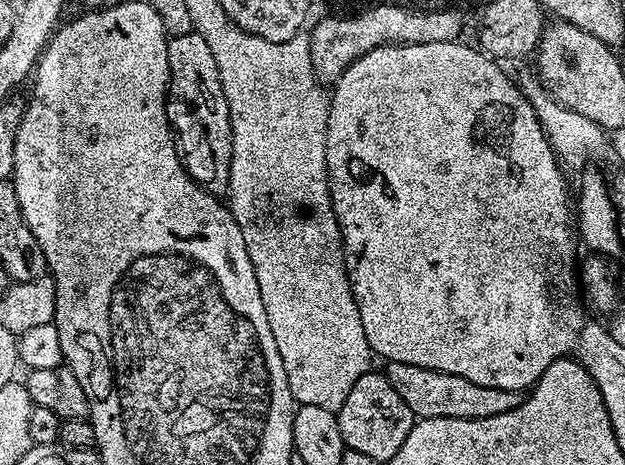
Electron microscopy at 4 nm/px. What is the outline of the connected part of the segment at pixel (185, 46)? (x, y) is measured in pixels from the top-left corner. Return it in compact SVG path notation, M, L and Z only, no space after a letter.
M195 31L172 34L167 40L167 60L171 81L167 89L167 122L175 136L175 148L187 176L209 194L223 197L229 191L233 129L225 89L217 73L217 61L209 53L209 45Z

